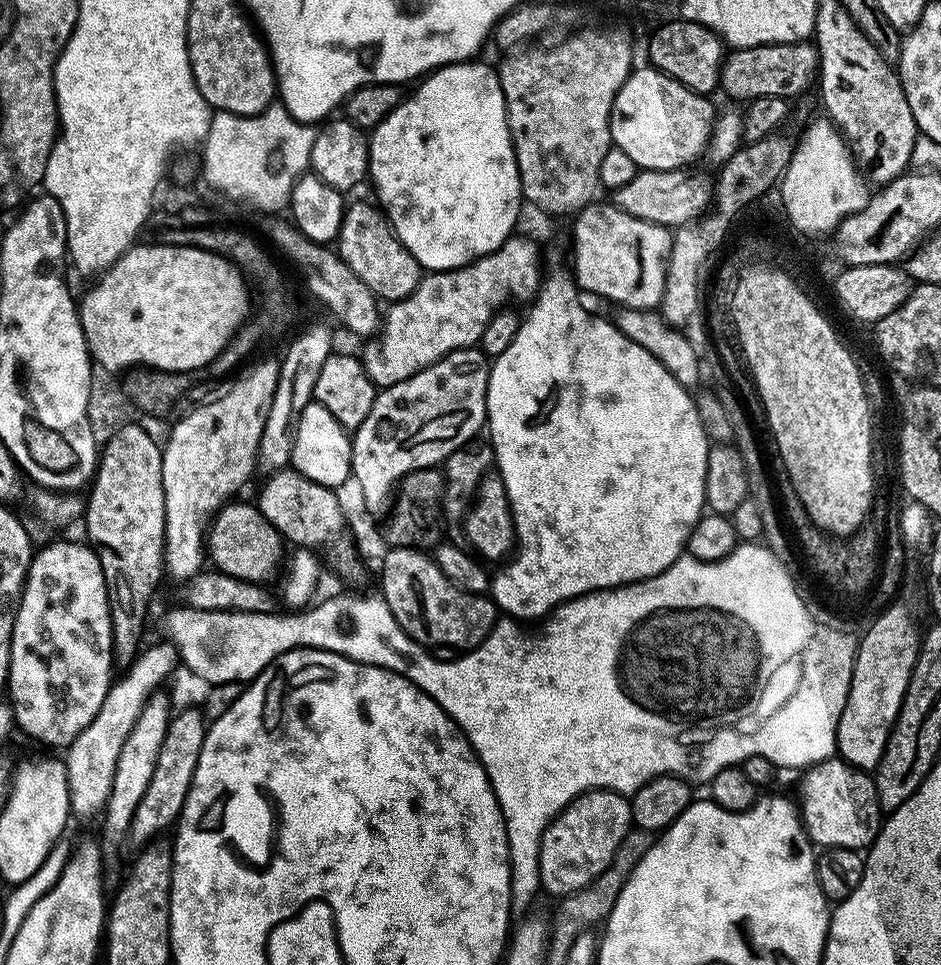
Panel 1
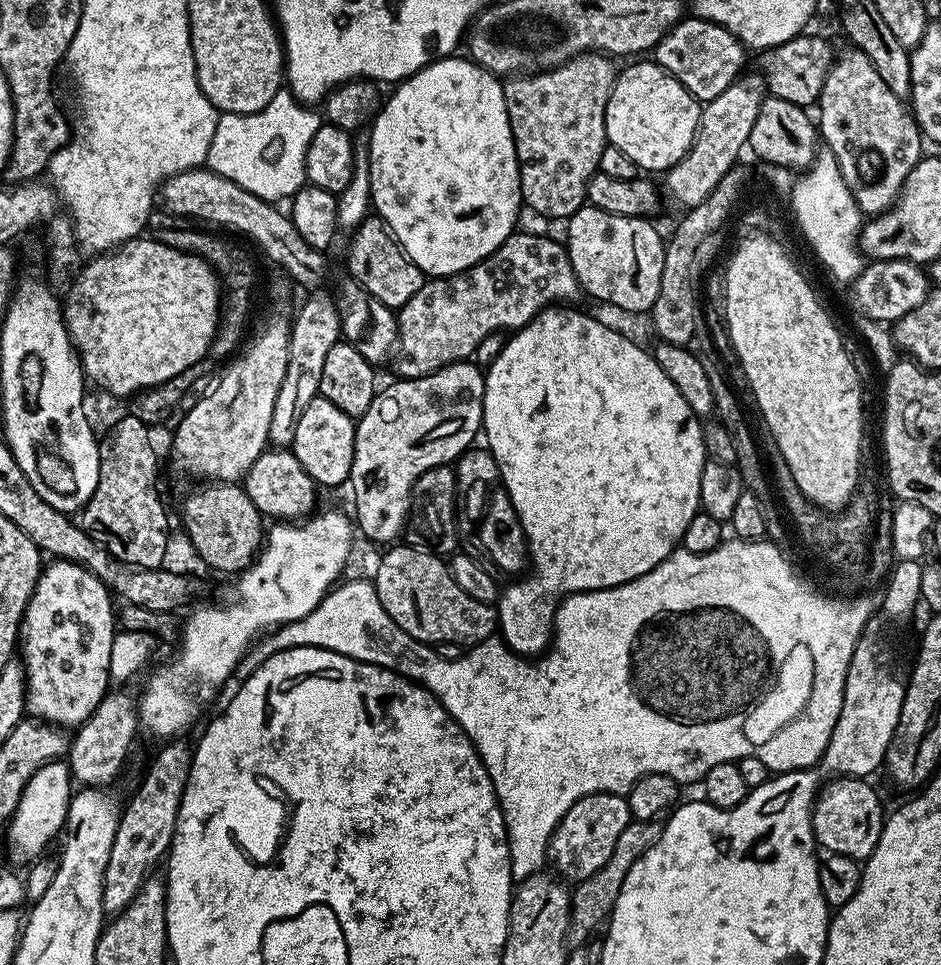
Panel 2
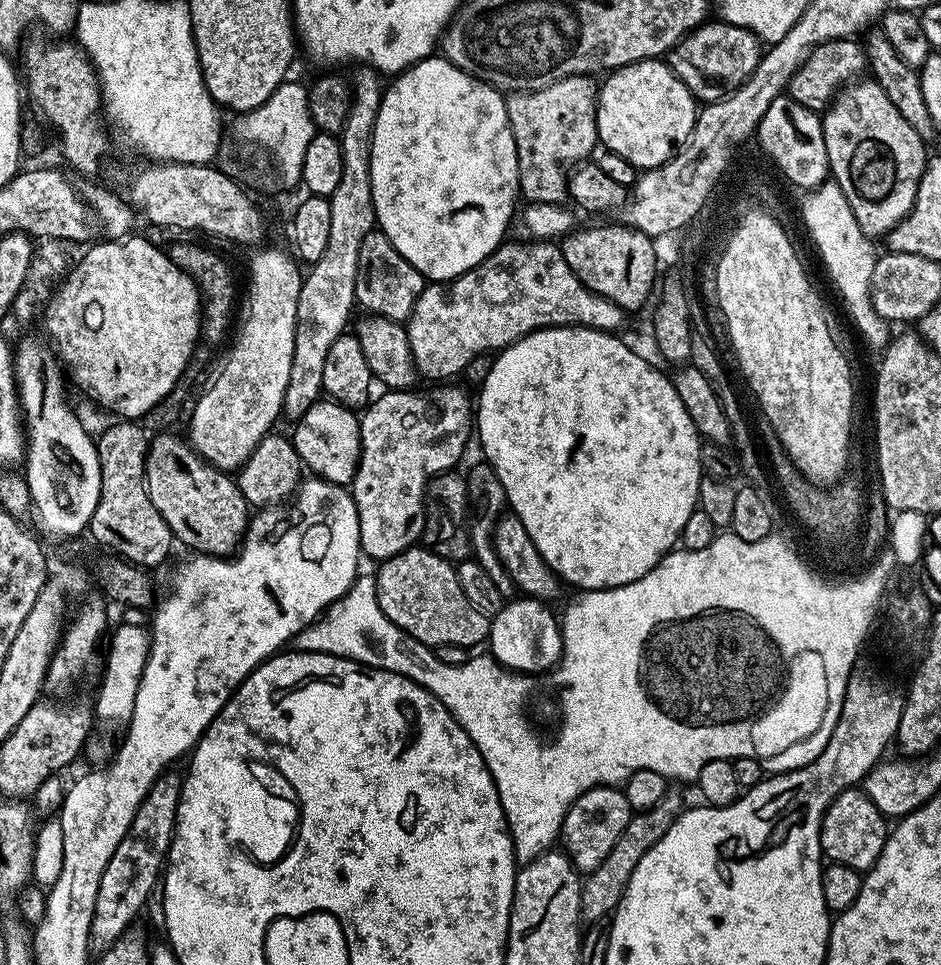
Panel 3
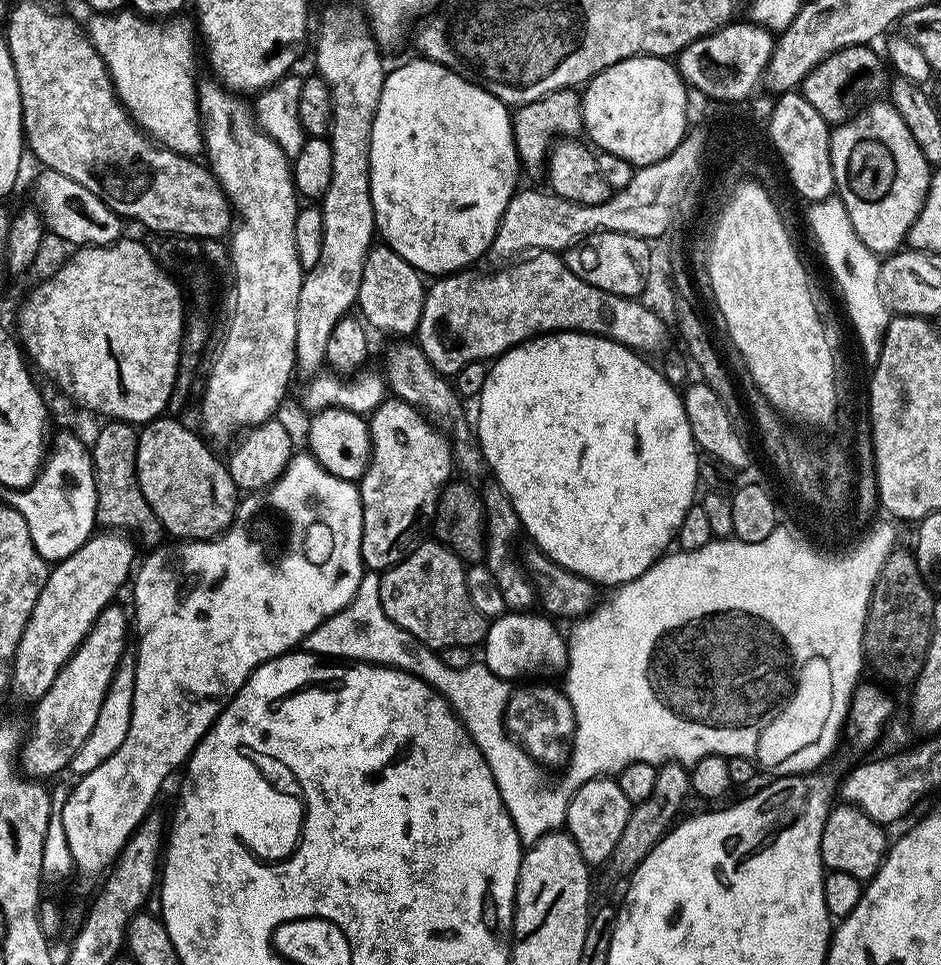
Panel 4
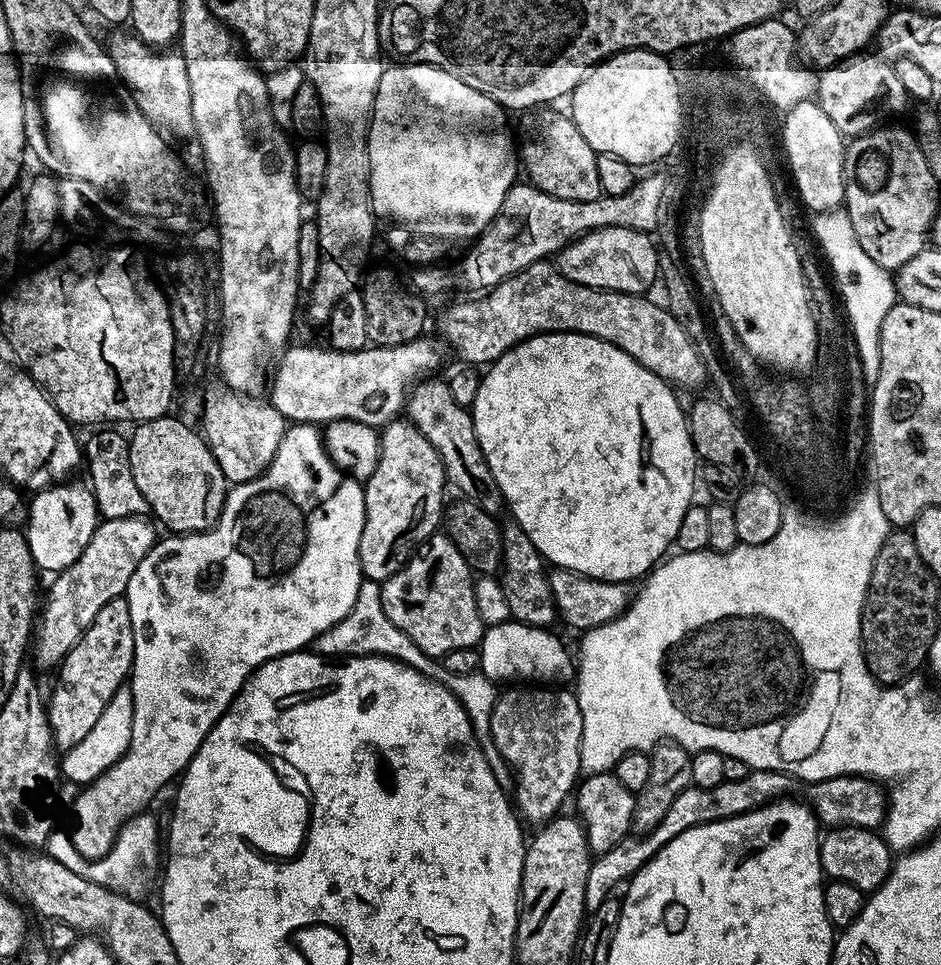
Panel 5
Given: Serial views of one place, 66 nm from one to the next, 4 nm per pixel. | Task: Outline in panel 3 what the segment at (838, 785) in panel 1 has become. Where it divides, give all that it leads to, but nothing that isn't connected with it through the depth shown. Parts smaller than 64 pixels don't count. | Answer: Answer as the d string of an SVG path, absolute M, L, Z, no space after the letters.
M859 787L847 788L828 807L820 827L820 851L831 863L850 866L850 870L861 874L869 872L882 854L882 846L888 840L889 821L870 802L870 798Z

